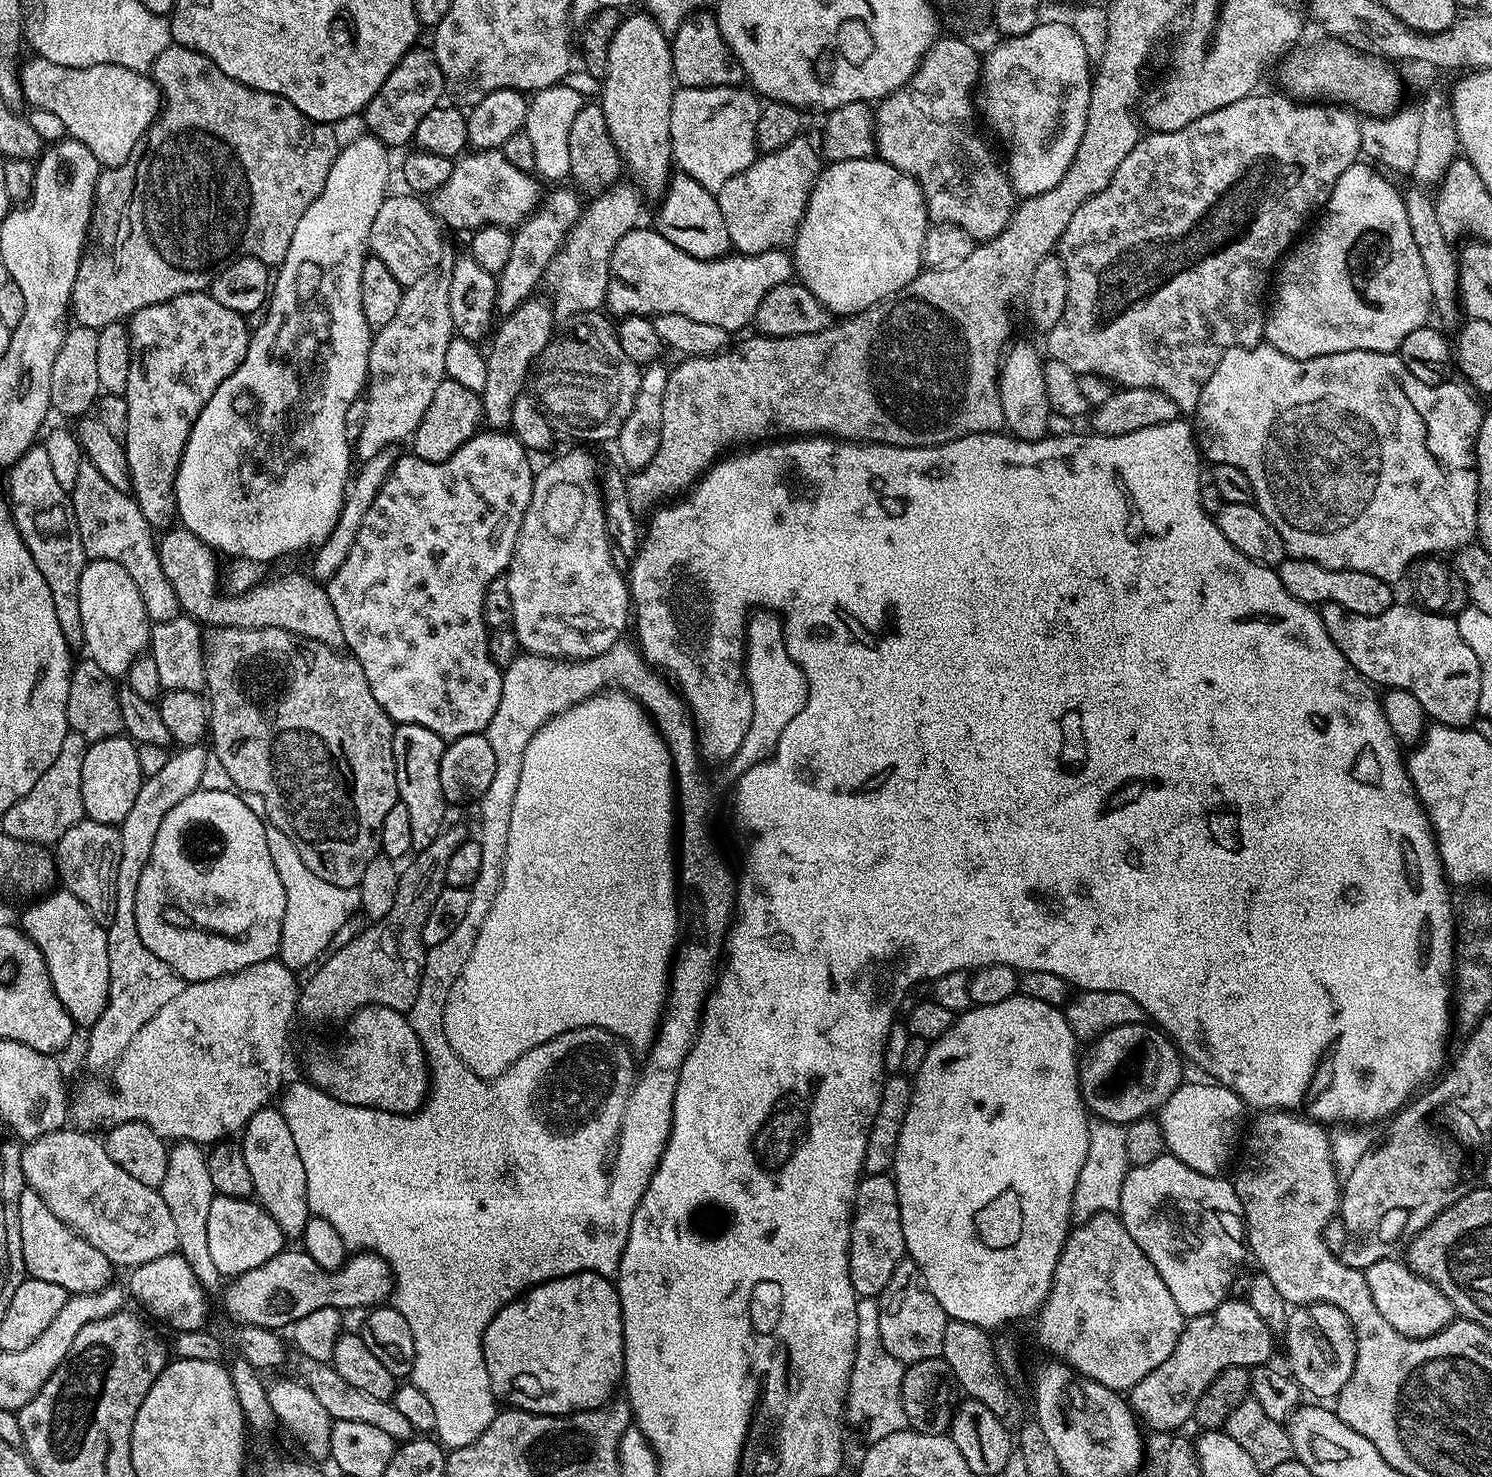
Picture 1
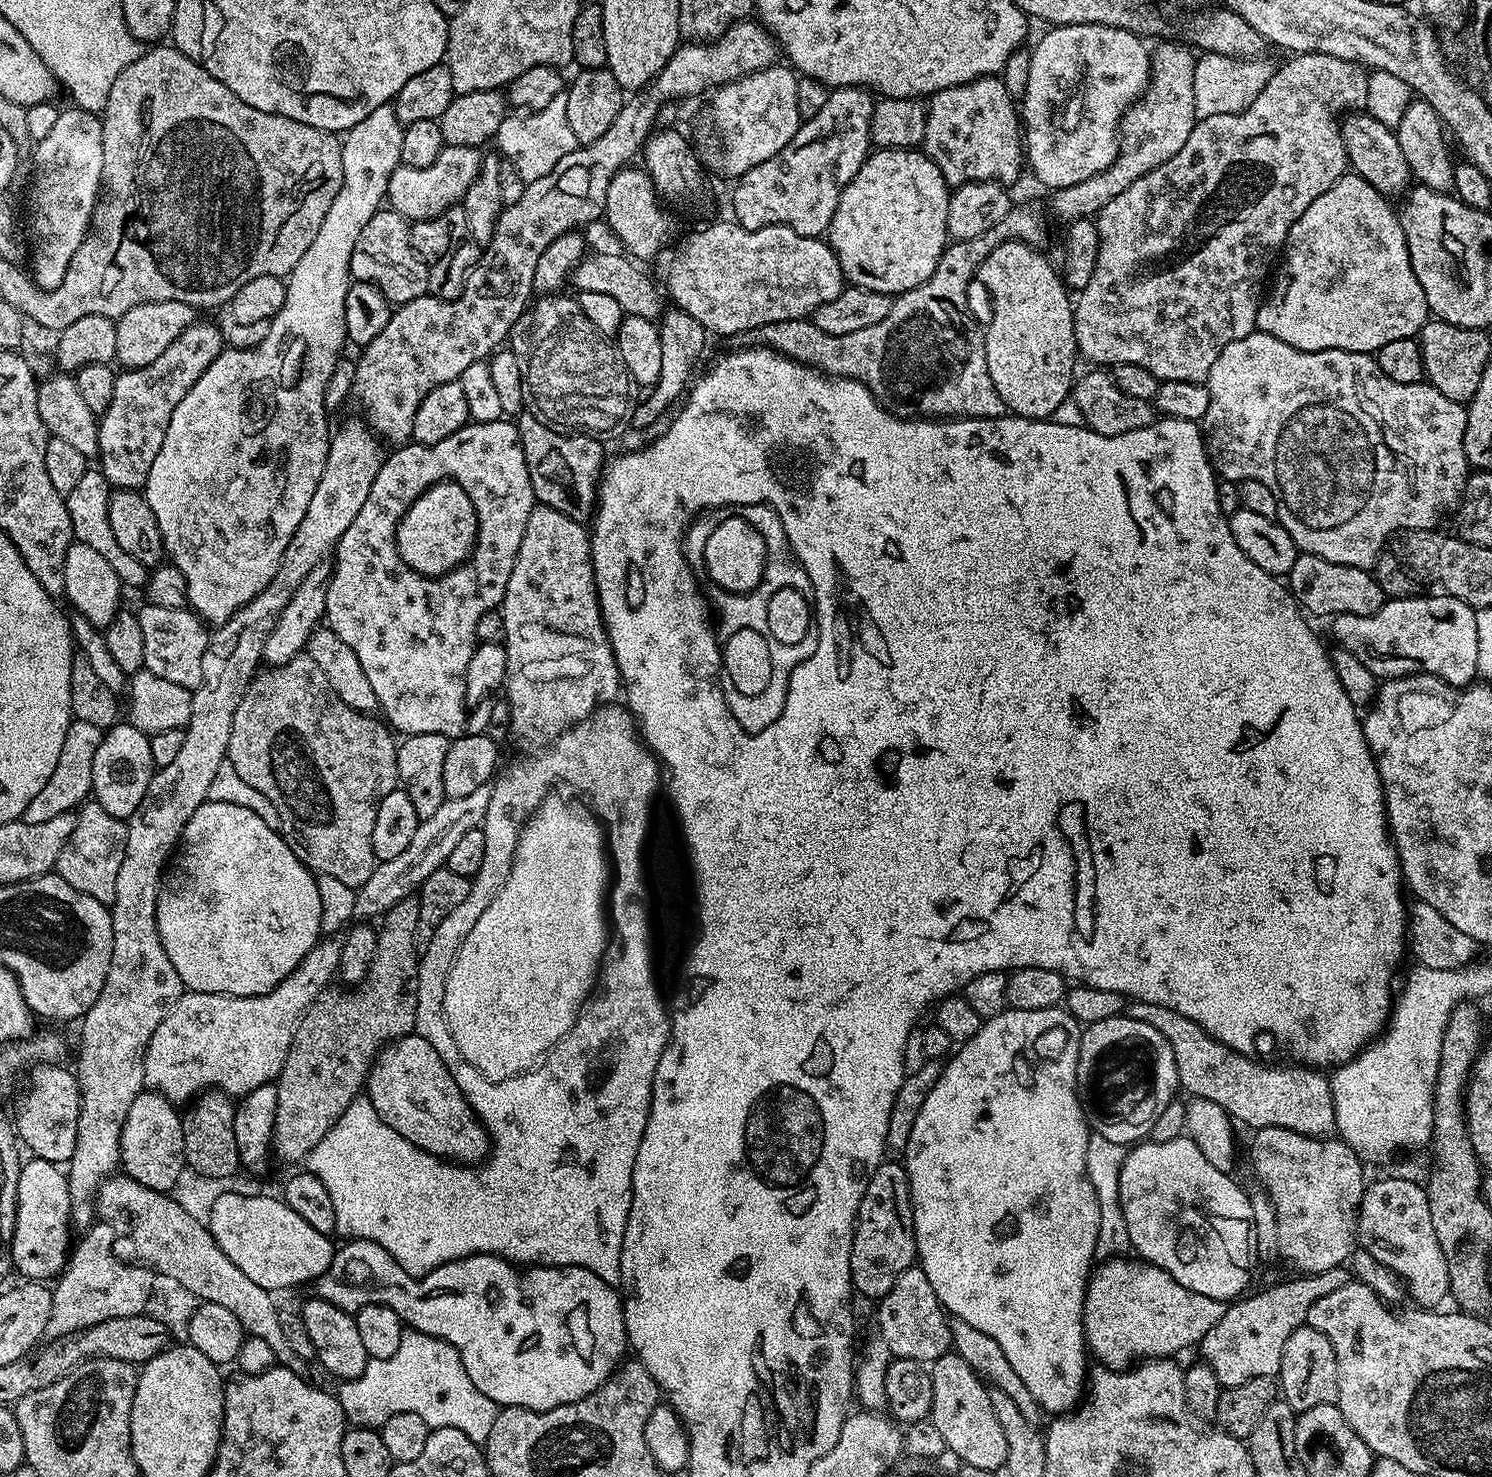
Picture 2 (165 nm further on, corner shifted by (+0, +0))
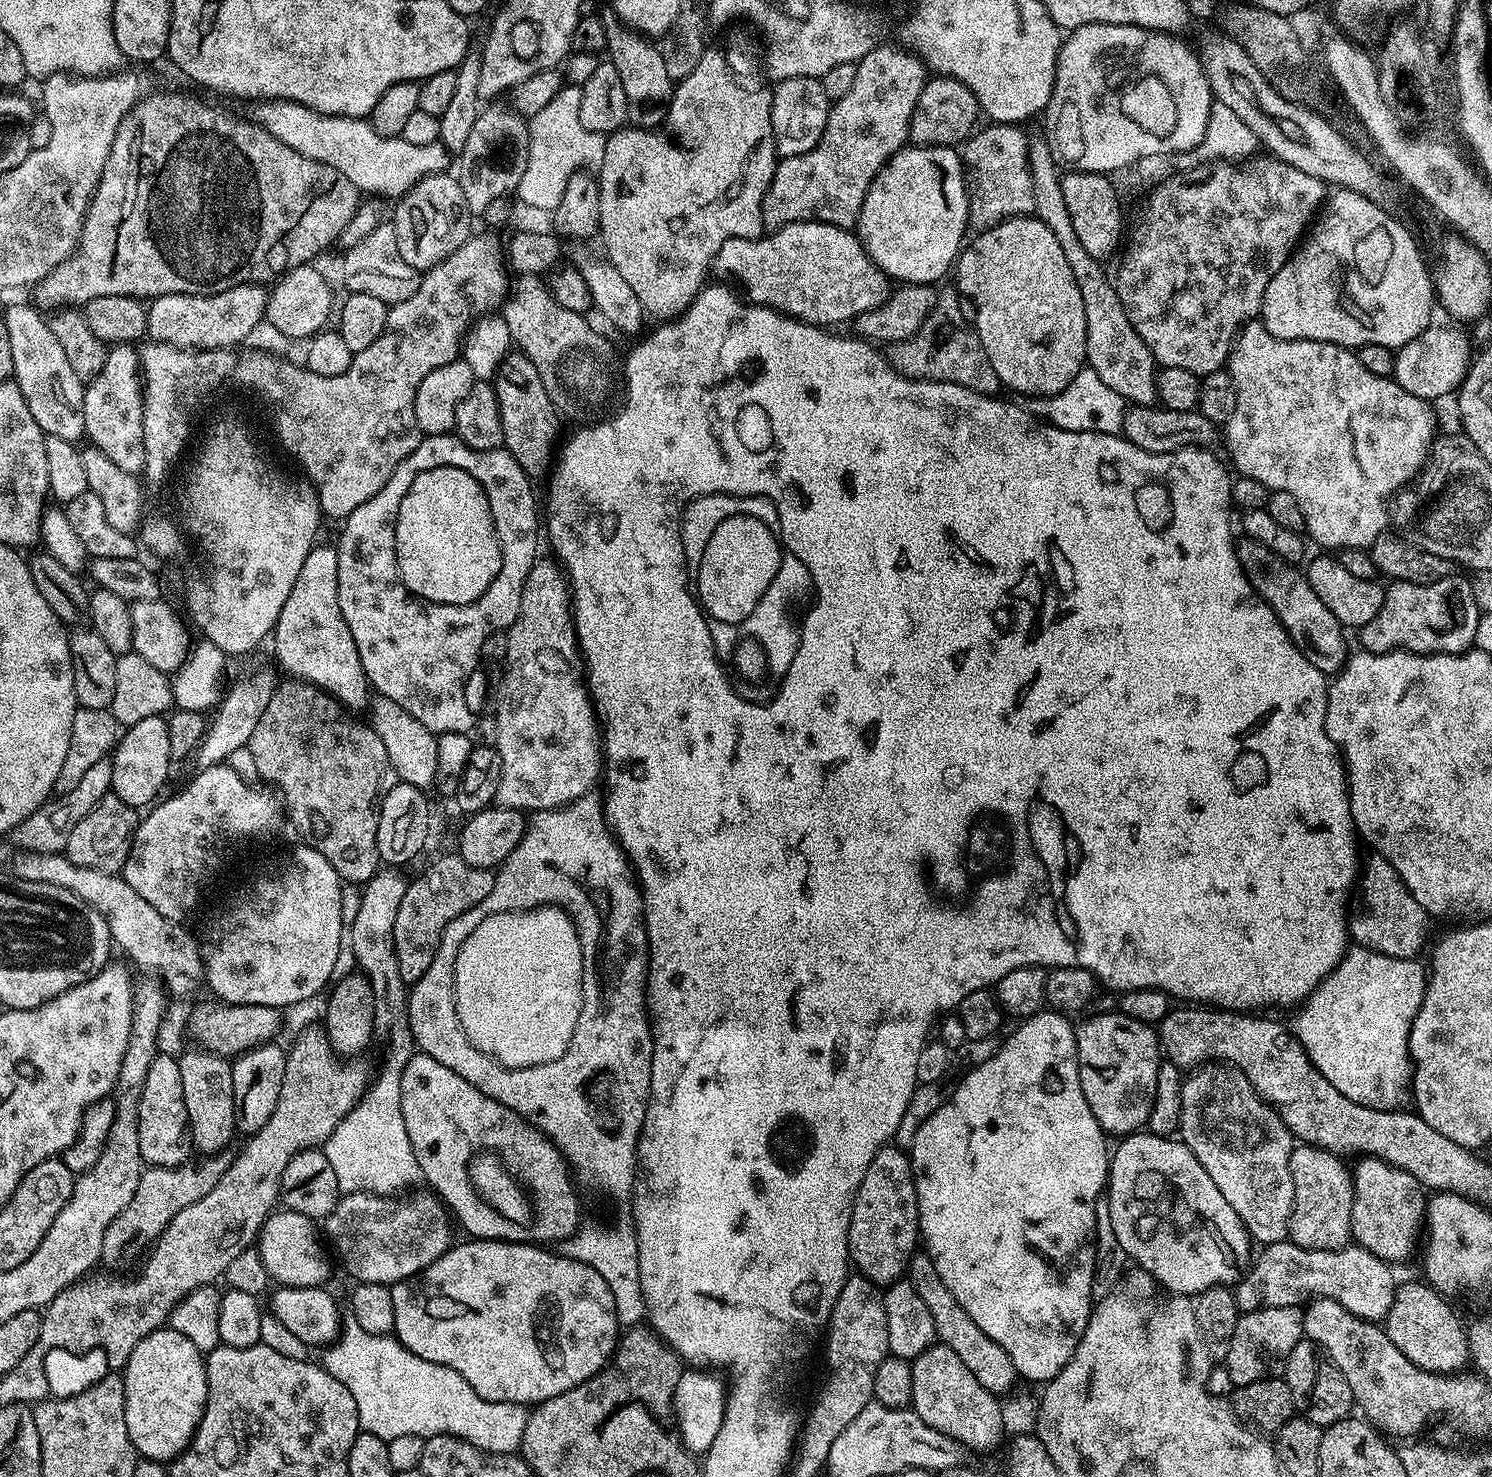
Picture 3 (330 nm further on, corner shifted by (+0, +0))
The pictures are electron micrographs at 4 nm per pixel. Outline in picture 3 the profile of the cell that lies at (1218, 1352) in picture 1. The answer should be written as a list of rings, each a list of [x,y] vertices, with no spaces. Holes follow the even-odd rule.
[[[1282,1306],[1245,1312],[1234,1326],[1230,1350],[1222,1364],[1228,1367],[1228,1376],[1236,1386],[1271,1380],[1283,1373],[1286,1358],[1290,1358],[1290,1350],[1294,1350],[1294,1346],[1298,1346],[1298,1342],[1303,1339],[1304,1312],[1299,1307]]]

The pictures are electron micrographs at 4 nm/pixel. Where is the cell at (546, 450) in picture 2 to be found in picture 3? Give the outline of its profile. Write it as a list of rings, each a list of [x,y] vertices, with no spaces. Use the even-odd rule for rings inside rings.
[[[519,350],[509,352],[500,363],[495,380],[491,381],[498,400],[498,414],[502,418],[503,447],[522,466],[522,470],[530,478],[537,478],[549,471],[548,451],[556,440],[556,431],[562,423],[556,407],[550,402],[550,394],[546,394],[546,386],[542,386],[542,378],[538,378],[538,369],[534,362],[526,358]]]

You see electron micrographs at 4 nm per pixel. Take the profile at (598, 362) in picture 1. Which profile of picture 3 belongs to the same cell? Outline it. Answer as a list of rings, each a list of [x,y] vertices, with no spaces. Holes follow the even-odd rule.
[[[536,274],[517,275],[511,285],[508,298],[502,305],[502,315],[506,326],[510,326],[513,345],[534,362],[538,369],[538,378],[542,378],[542,386],[546,386],[546,394],[550,394],[550,402],[556,407],[561,417],[573,416],[576,422],[584,422],[592,416],[612,396],[612,387],[618,384],[618,356],[612,353],[612,344],[600,332],[595,332],[587,324],[585,317],[574,310],[566,310],[566,306],[558,306],[545,281]]]

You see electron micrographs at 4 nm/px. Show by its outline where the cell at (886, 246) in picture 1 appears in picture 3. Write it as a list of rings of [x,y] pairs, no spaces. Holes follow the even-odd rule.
[[[905,146],[894,153],[878,170],[860,216],[856,219],[855,233],[866,254],[893,281],[906,284],[935,285],[944,275],[953,271],[956,258],[965,243],[964,231],[969,231],[968,185],[964,183],[964,161],[955,147]]]

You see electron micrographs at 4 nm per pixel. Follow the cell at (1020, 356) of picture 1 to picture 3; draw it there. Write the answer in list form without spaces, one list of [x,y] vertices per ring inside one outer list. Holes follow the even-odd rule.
[[[1029,214],[1027,216],[1016,216],[1013,220],[1003,220],[998,226],[993,228],[983,229],[976,237],[969,239],[967,243],[961,247],[960,255],[957,256],[954,265],[954,277],[956,276],[956,284],[954,284],[955,291],[959,292],[965,301],[968,300],[976,307],[976,320],[974,316],[974,327],[978,338],[982,342],[982,350],[986,350],[986,358],[990,358],[990,366],[994,366],[994,374],[998,374],[1001,385],[1005,389],[1009,388],[1012,392],[1021,392],[1024,398],[1039,398],[1041,396],[1053,396],[1058,394],[1058,390],[1063,390],[1064,387],[1070,383],[1070,378],[1074,378],[1074,374],[1078,374],[1080,368],[1085,367],[1086,361],[1084,355],[1086,354],[1086,310],[1082,310],[1082,293],[1078,291],[1078,282],[1074,282],[1074,273],[1070,270],[1069,264],[1066,263],[1066,254],[1062,254],[1062,246],[1058,246],[1058,238],[1054,238],[1053,232],[1050,231],[1050,226],[1046,226],[1046,222],[1036,219],[1035,215]]]

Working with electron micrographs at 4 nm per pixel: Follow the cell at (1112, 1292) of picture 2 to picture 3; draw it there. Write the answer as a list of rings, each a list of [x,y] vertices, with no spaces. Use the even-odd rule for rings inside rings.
[[[1286,1239],[1282,1242],[1263,1245],[1259,1252],[1254,1263],[1245,1271],[1242,1279],[1234,1288],[1236,1305],[1239,1306],[1241,1313],[1282,1306],[1294,1308],[1303,1305],[1303,1300],[1308,1302],[1313,1298],[1323,1298],[1346,1306],[1346,1310],[1350,1310],[1350,1314],[1358,1318],[1380,1322],[1387,1316],[1396,1297],[1398,1280],[1392,1277],[1392,1272],[1388,1269],[1391,1268],[1389,1261],[1378,1258],[1373,1252],[1360,1247],[1355,1242],[1338,1249],[1306,1249]]]

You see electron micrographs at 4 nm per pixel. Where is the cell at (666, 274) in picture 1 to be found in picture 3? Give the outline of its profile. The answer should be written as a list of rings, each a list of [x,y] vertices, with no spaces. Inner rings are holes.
[[[817,220],[788,224],[758,240],[726,242],[718,250],[714,272],[721,281],[735,285],[751,303],[821,326],[847,325],[858,314],[882,306],[890,291],[890,277],[866,254],[855,231]]]

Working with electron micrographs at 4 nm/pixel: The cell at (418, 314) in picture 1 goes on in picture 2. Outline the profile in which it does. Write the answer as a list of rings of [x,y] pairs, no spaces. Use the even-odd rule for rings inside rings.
[[[357,420],[346,421],[344,428],[338,429],[337,432],[335,429],[331,433],[326,470],[322,470],[322,478],[318,478],[318,490],[314,490],[314,498],[310,498],[310,506],[306,506],[306,515],[302,522],[298,522],[298,530],[294,530],[294,538],[290,538],[290,546],[286,546],[278,570],[266,586],[266,590],[262,590],[262,594],[258,594],[249,604],[239,608],[225,624],[219,625],[211,633],[208,649],[202,658],[204,681],[192,694],[194,710],[190,710],[190,722],[184,729],[182,751],[175,756],[174,762],[170,762],[170,766],[159,769],[153,775],[146,790],[146,798],[142,798],[136,813],[129,816],[126,821],[128,825],[126,854],[122,858],[122,867],[118,869],[118,886],[114,886],[114,902],[110,905],[114,926],[114,954],[110,958],[110,974],[106,974],[106,982],[102,986],[102,994],[98,994],[98,1002],[94,1002],[94,1006],[90,1006],[90,1010],[82,1017],[82,1023],[79,1025],[80,1057],[77,1058],[76,1064],[74,1063],[76,1080],[80,1084],[78,1142],[74,1146],[72,1159],[66,1165],[66,1175],[70,1186],[72,1223],[77,1229],[87,1229],[93,1223],[96,1216],[96,1190],[117,1171],[122,1126],[126,1122],[126,1114],[130,1110],[130,1105],[134,1103],[134,1098],[138,1098],[138,1094],[146,1088],[144,1055],[148,1043],[154,1030],[158,1030],[162,1018],[170,1014],[174,1002],[178,1002],[178,998],[185,991],[184,983],[178,978],[178,970],[170,966],[170,958],[166,958],[166,950],[162,950],[162,938],[158,938],[156,921],[162,873],[169,863],[170,853],[179,845],[190,814],[194,814],[194,810],[198,810],[198,806],[202,806],[205,800],[209,799],[211,782],[218,768],[226,761],[230,746],[230,730],[234,730],[234,714],[238,711],[238,702],[242,702],[249,684],[252,683],[252,677],[257,675],[261,667],[266,638],[270,638],[282,610],[286,610],[286,604],[290,602],[290,598],[294,598],[298,586],[302,586],[302,582],[305,581],[306,574],[310,574],[316,566],[325,563],[335,553],[336,543],[342,538],[342,534],[346,534],[346,530],[350,530],[350,522],[354,522],[358,510],[362,510],[362,505],[366,503],[366,497],[370,494],[370,486],[374,486],[374,478],[378,478],[378,470],[384,465],[386,448],[381,437],[371,430],[360,432],[361,421]]]

